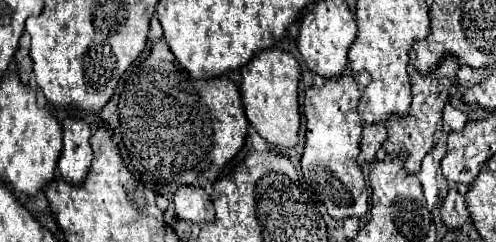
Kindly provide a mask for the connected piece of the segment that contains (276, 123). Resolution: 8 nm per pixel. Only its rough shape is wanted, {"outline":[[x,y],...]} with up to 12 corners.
{"outline":[[280,49],[242,73],[250,125],[294,149],[300,131],[298,61]]}

